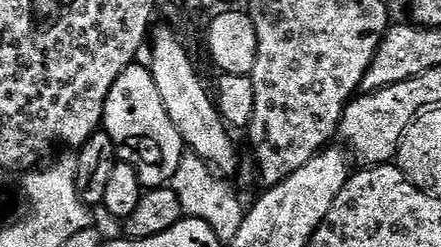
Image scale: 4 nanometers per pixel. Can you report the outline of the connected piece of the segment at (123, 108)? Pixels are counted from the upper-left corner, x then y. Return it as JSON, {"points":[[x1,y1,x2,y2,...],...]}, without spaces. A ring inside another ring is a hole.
{"points":[[135,62,131,64,120,78,112,86,112,90,106,99,102,123,104,131,112,138,115,157,121,163,131,164,140,178,143,189,161,188,169,185,170,180,176,174,176,166,180,166,180,158,184,151,184,145,176,126,172,126,172,118,168,118,168,110,164,110,164,101,160,98,160,90,156,90,154,76,149,67]]}

